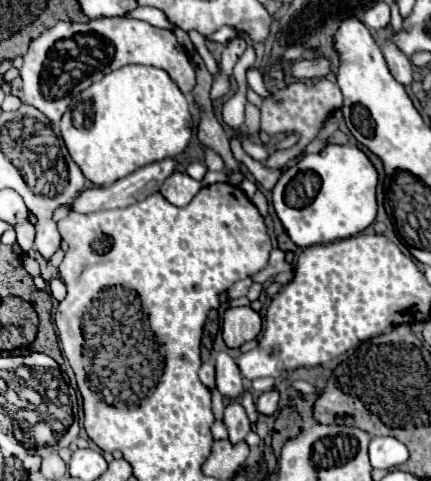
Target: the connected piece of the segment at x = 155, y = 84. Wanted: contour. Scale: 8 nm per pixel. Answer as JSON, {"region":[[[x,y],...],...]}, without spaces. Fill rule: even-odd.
{"region":[[[125,65],[117,71],[111,71],[99,83],[93,83],[79,97],[75,97],[61,119],[61,137],[67,145],[67,151],[95,187],[111,185],[113,181],[119,181],[121,177],[127,177],[149,163],[183,153],[191,141],[191,131],[193,117],[185,95],[163,69],[145,65]]]}

